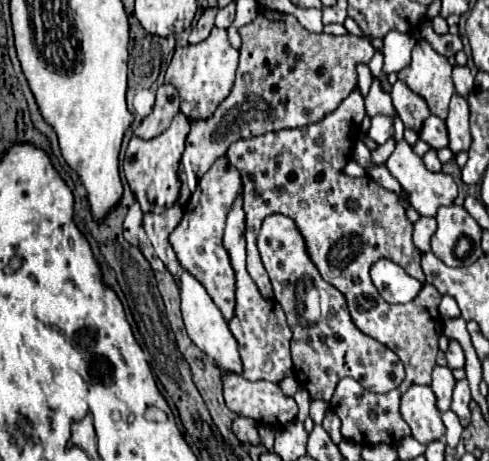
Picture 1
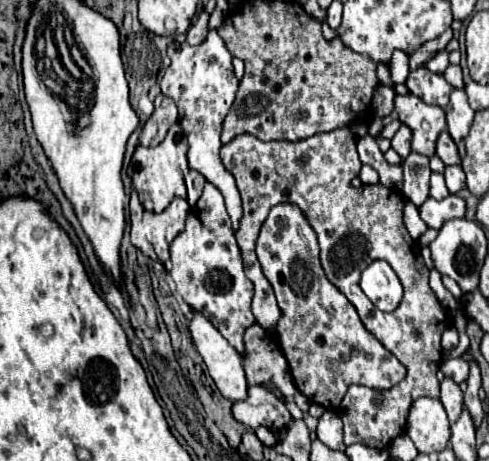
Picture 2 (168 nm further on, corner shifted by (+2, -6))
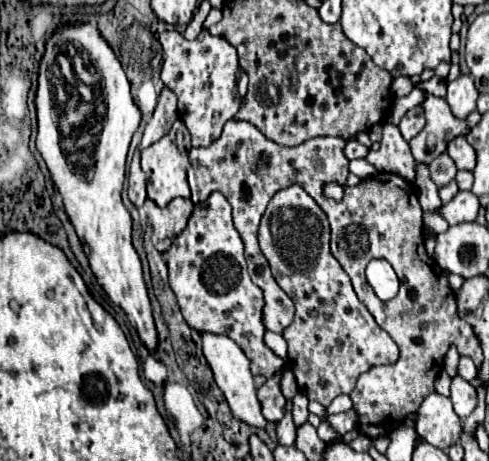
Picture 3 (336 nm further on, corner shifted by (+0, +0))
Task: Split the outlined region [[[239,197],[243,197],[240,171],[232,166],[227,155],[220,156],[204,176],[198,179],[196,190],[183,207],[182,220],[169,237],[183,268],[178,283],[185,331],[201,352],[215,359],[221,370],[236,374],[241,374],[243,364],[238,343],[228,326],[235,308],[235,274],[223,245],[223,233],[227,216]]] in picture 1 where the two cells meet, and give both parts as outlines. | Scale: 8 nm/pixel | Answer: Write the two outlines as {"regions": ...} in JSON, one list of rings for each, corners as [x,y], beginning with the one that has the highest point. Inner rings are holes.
{"regions":[[[[227,155],[220,156],[204,176],[198,179],[196,190],[183,207],[182,220],[169,237],[183,270],[188,270],[201,282],[227,321],[232,319],[235,308],[235,274],[223,245],[223,233],[227,216],[239,197],[243,197],[240,171],[232,166]]],[[[182,270],[182,276],[178,279],[178,283],[181,301],[180,311],[189,338],[196,344],[196,347],[200,348],[201,352],[205,352],[209,358],[215,359],[221,370],[241,374],[243,364],[236,338],[230,332],[228,321],[222,316],[220,309],[216,307],[216,303],[210,297],[210,294],[206,292],[206,288],[188,270]]]]}

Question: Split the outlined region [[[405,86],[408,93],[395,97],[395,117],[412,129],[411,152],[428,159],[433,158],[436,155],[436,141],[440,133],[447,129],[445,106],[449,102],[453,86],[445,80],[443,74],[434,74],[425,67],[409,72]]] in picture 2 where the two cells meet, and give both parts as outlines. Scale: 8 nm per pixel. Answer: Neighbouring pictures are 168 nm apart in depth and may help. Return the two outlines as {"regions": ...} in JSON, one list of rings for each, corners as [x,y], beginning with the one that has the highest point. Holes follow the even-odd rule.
{"regions":[[[[424,67],[409,72],[405,82],[409,94],[414,94],[426,104],[445,109],[453,86],[445,80],[443,74],[432,73]]],[[[414,94],[397,95],[394,101],[396,118],[412,129],[411,152],[428,159],[436,155],[436,141],[447,129],[445,109],[426,104]]]]}

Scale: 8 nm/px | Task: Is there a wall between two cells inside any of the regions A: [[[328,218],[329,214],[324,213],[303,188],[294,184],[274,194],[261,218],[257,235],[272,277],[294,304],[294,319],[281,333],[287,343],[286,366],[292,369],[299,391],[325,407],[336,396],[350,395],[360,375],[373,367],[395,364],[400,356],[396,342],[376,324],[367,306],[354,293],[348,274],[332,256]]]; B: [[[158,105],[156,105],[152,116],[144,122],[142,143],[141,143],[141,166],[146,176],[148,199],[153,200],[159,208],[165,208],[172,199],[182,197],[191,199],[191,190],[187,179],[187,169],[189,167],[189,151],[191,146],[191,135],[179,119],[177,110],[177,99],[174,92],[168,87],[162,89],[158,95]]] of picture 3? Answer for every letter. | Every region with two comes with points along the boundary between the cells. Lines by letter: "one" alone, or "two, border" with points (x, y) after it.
A: one
B: two, border (178, 119), (161, 137), (142, 148)

